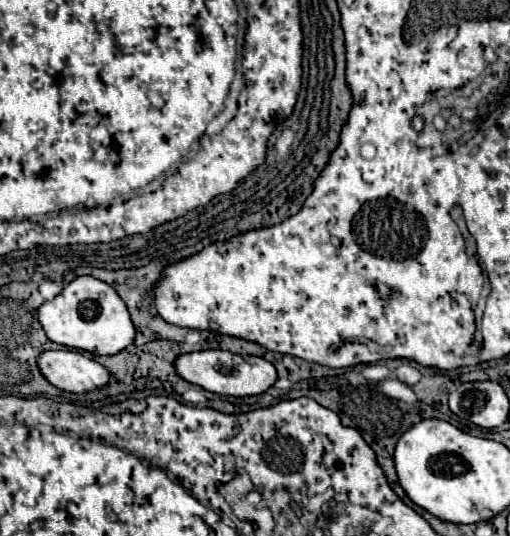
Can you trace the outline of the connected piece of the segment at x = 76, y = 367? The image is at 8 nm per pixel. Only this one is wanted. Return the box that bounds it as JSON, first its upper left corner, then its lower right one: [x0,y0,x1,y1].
[37,351,109,393]

